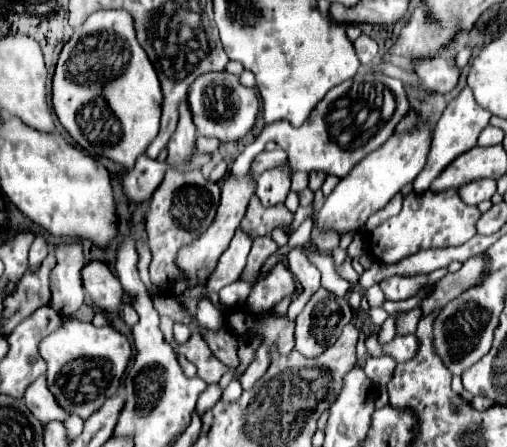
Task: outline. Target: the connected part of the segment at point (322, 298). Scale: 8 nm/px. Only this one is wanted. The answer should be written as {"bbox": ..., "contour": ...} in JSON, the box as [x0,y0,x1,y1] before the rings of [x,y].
{"bbox":[296,288,352,358],"contour":[[[320,288],[296,318],[296,350],[308,358],[334,344],[342,328],[352,320],[348,298]]]}

